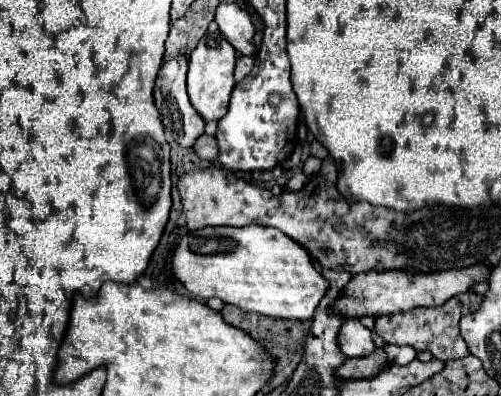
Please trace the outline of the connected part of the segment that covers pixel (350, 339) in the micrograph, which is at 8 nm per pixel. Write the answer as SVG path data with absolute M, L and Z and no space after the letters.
M346 320L338 332L338 346L346 358L368 356L374 350L372 332L360 324L360 320Z

